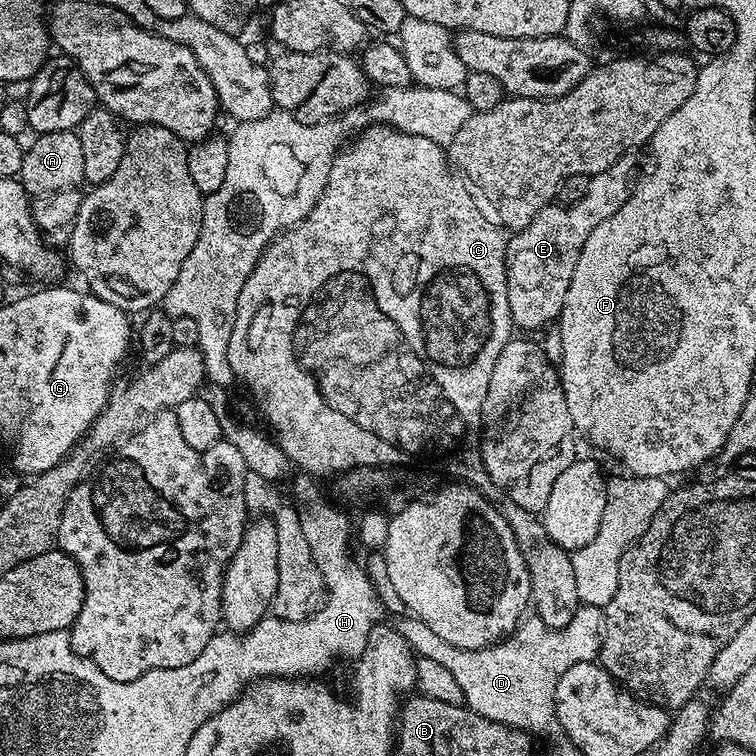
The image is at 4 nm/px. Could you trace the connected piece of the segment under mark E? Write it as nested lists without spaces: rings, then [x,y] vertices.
[[[620,159],[611,168],[595,175],[587,183],[586,197],[570,206],[548,205],[530,226],[508,236],[508,297],[512,322],[517,329],[540,328],[559,317],[582,246],[595,226],[621,208],[631,191],[628,174],[632,164],[629,160]]]

